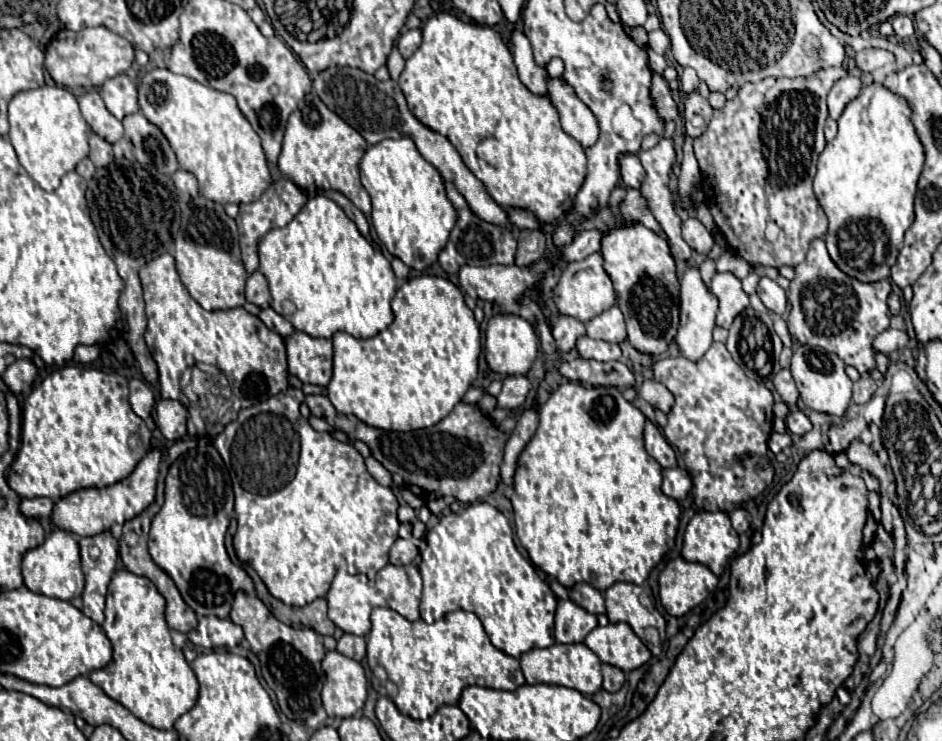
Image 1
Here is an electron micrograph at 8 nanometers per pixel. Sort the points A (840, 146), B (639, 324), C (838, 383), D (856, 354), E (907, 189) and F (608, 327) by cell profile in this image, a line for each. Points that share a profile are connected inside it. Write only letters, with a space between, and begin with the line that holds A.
A E
B
C
D
F

